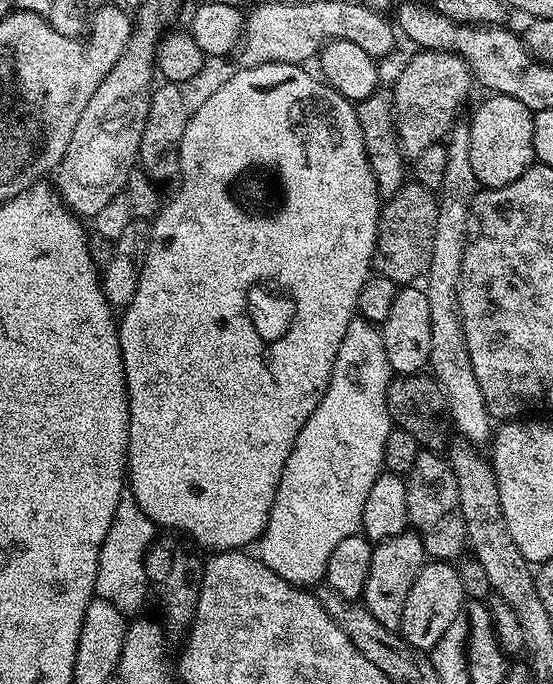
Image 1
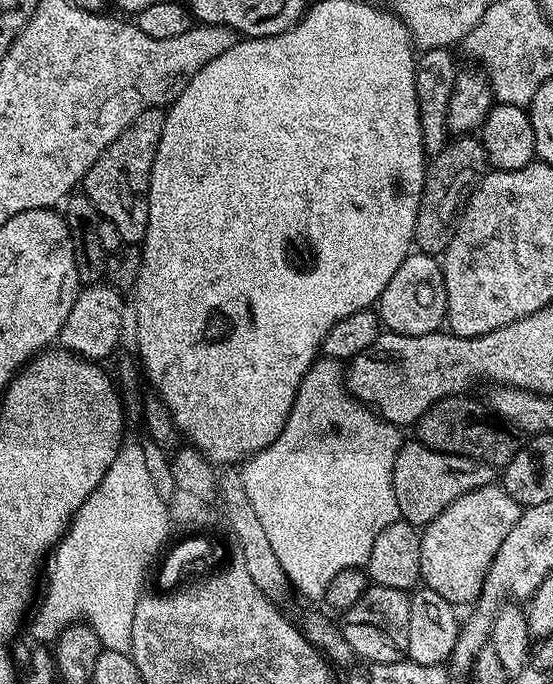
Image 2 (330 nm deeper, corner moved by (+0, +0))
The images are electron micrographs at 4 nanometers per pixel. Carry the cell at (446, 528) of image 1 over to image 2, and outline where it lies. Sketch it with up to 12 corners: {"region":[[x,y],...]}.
{"region":[[496,482],[420,533],[420,579],[471,605],[521,507]]}

